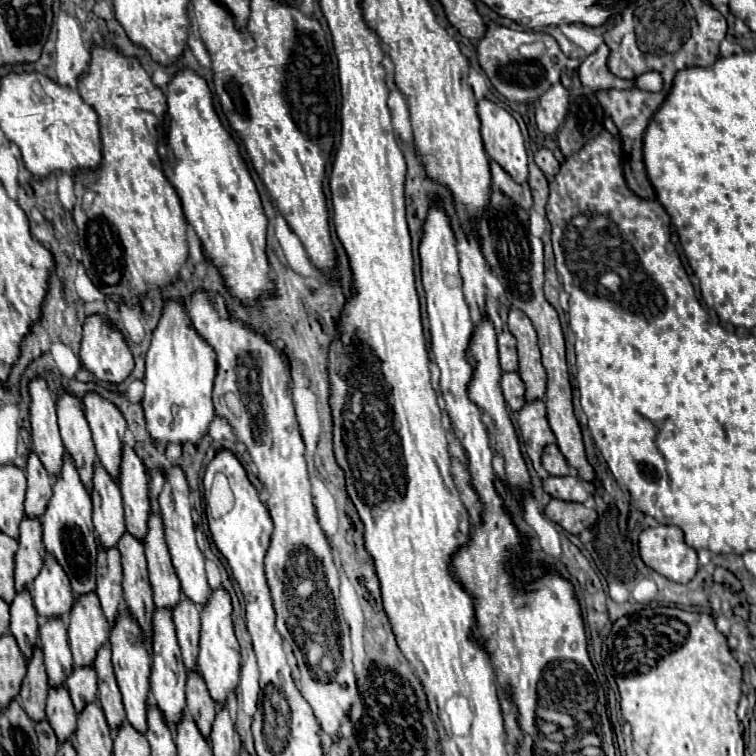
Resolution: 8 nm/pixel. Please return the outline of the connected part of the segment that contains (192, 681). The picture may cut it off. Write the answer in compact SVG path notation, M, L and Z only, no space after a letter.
M198 671L188 675L186 701L188 701L188 715L192 717L192 721L196 721L196 727L200 729L202 737L210 739L212 721L216 717L216 703L212 701L206 683Z

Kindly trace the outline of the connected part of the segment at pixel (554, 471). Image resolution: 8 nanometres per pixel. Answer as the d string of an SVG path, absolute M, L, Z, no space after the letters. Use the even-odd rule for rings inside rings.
M554 443L544 449L542 465L550 475L568 475L568 463L566 463L564 455L560 453L558 445L554 445Z

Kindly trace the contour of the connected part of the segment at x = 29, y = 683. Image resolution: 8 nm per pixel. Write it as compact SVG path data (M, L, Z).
M40 647L34 649L32 659L28 661L28 673L22 683L22 691L18 695L18 701L22 709L28 713L32 721L44 721L46 719L46 695L48 695L48 675L44 669L44 659Z

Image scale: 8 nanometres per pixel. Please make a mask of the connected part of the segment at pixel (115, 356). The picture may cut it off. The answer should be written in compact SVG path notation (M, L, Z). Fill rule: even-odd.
M92 315L84 323L84 337L82 337L82 347L80 347L80 363L84 369L88 369L96 381L106 381L106 383L122 383L134 369L134 359L130 353L130 347L124 339L124 335L116 329L112 329L102 315Z

